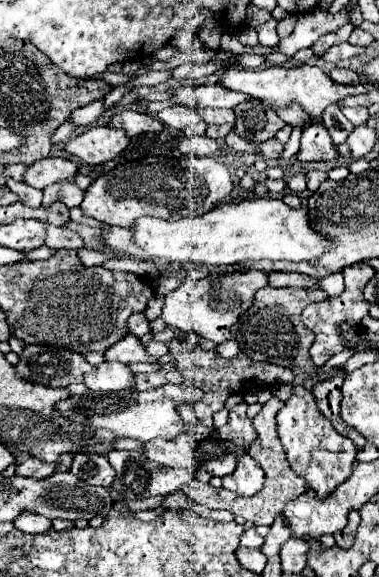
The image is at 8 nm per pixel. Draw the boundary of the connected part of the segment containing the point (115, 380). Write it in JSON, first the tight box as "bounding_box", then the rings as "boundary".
{"bounding_box":[84,362,134,390],"boundary":[[[102,362],[96,372],[84,376],[84,384],[90,390],[126,390],[134,384],[134,372],[122,362]]]}

